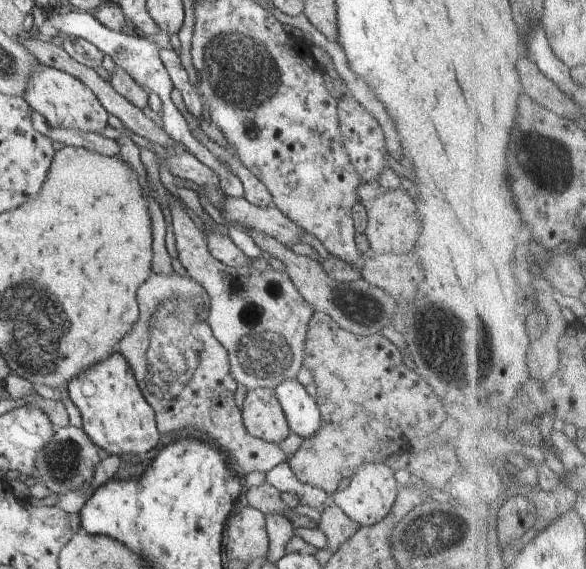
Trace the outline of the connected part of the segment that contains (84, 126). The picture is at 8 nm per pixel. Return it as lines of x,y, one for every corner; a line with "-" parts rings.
38,64
27,79
22,96
34,111
45,117
52,128
74,128
98,134
107,125
108,112
96,94
84,82
62,70

